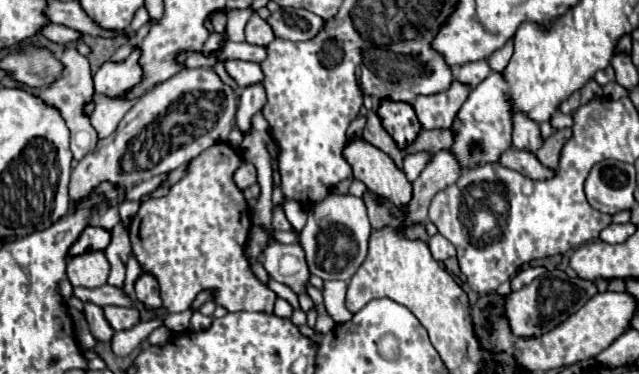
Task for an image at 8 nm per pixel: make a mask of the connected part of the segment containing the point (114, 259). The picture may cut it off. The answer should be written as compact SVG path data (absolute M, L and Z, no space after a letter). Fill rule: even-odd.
M118 223L112 231L110 231L112 239L110 245L104 249L106 259L110 263L110 277L108 277L108 285L114 287L122 287L124 283L124 273L126 273L126 261L130 257L130 243L128 243L128 231L122 223Z

